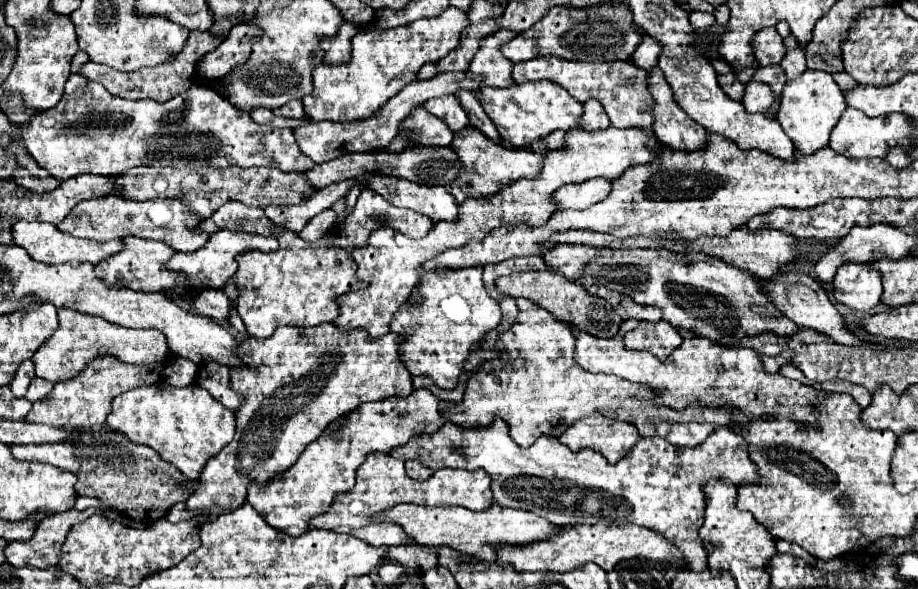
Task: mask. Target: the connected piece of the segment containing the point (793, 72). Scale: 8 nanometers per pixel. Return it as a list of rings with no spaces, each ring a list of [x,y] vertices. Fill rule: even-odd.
[[[801,47],[787,51],[787,55],[783,57],[783,61],[779,63],[787,75],[787,79],[793,79],[797,75],[801,75],[801,71],[805,71],[805,51]]]

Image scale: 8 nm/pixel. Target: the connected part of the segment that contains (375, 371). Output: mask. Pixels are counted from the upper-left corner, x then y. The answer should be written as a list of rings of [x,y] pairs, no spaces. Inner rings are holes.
[[[321,323],[317,327],[279,327],[271,337],[267,339],[257,339],[257,337],[247,337],[245,341],[241,341],[237,345],[237,355],[241,355],[241,367],[231,367],[231,387],[233,391],[241,391],[241,395],[245,395],[245,403],[235,411],[235,419],[237,419],[237,433],[235,433],[235,439],[225,445],[219,455],[215,455],[213,459],[207,461],[207,465],[203,467],[201,471],[201,477],[199,477],[199,483],[201,487],[197,487],[197,491],[187,499],[187,509],[207,509],[211,511],[209,515],[203,515],[203,517],[197,517],[199,523],[203,521],[213,521],[217,519],[221,513],[225,511],[233,511],[237,507],[241,507],[245,503],[245,497],[247,497],[247,487],[251,483],[267,483],[271,477],[283,473],[285,469],[289,469],[297,459],[299,455],[305,451],[305,447],[315,441],[337,417],[357,409],[359,405],[363,405],[365,401],[379,401],[379,399],[387,399],[387,397],[407,397],[413,393],[413,385],[411,385],[411,375],[409,371],[405,369],[405,365],[399,361],[399,337],[395,333],[387,333],[385,337],[379,337],[379,339],[369,339],[367,337],[367,331],[363,329],[353,329],[353,331],[341,331],[339,327],[335,327],[333,323]]]

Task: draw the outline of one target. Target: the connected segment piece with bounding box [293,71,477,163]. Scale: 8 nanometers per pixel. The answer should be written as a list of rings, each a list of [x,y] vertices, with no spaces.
[[[463,71],[461,75],[453,75],[453,73],[441,73],[429,81],[413,81],[409,83],[405,89],[401,89],[393,99],[389,99],[389,103],[385,103],[385,107],[381,107],[381,111],[377,111],[377,115],[369,115],[369,119],[359,119],[353,123],[337,123],[337,121],[317,121],[317,123],[309,123],[305,127],[295,129],[295,139],[301,147],[301,151],[311,157],[315,163],[325,163],[331,159],[337,159],[341,155],[347,153],[367,153],[367,151],[375,151],[375,149],[385,149],[397,135],[399,123],[411,113],[413,107],[423,105],[425,101],[433,99],[433,97],[441,97],[441,95],[449,95],[449,93],[457,93],[457,91],[477,91],[477,79],[473,79],[473,75],[469,75],[469,71]]]

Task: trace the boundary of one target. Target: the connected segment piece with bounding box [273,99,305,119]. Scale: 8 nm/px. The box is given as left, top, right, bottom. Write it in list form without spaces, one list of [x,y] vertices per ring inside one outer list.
[[[293,99],[293,103],[285,103],[285,107],[279,107],[273,111],[275,115],[283,115],[283,117],[295,117],[295,119],[301,119],[305,117],[303,113],[303,103],[299,99]]]

